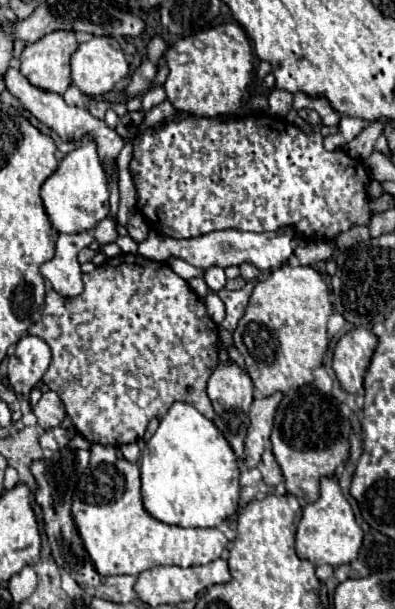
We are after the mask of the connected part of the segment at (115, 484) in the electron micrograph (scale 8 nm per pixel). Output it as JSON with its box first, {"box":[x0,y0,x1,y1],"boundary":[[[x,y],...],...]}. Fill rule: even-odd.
{"box":[72,444,228,576],"boundary":[[[92,444],[90,468],[86,472],[86,494],[76,494],[72,514],[84,548],[102,576],[140,574],[154,566],[198,566],[220,558],[228,546],[218,528],[180,528],[152,518],[140,496],[140,468],[136,462],[116,458],[112,446]]]}

